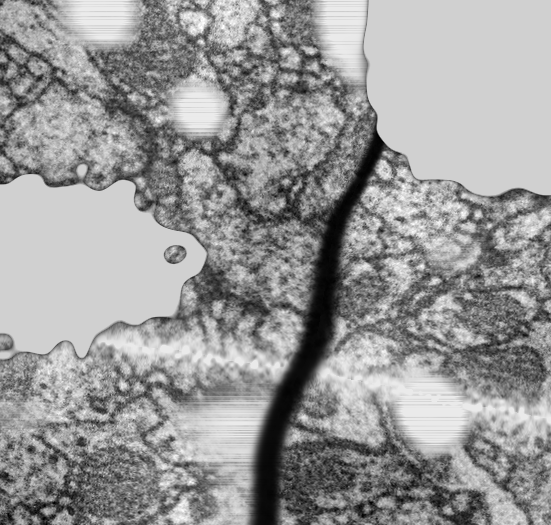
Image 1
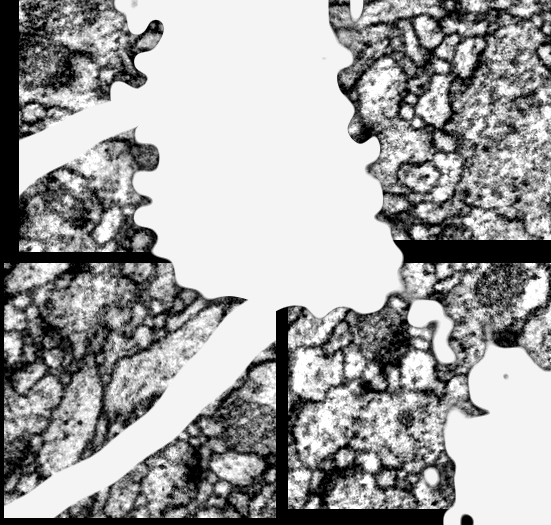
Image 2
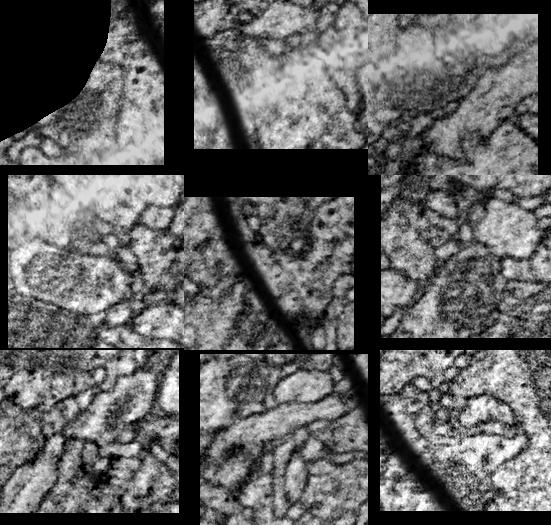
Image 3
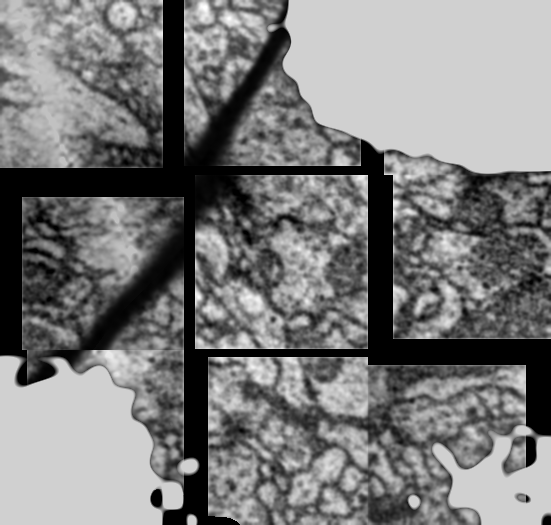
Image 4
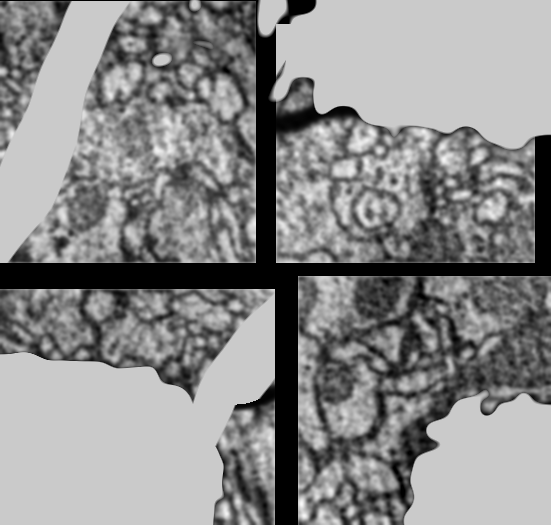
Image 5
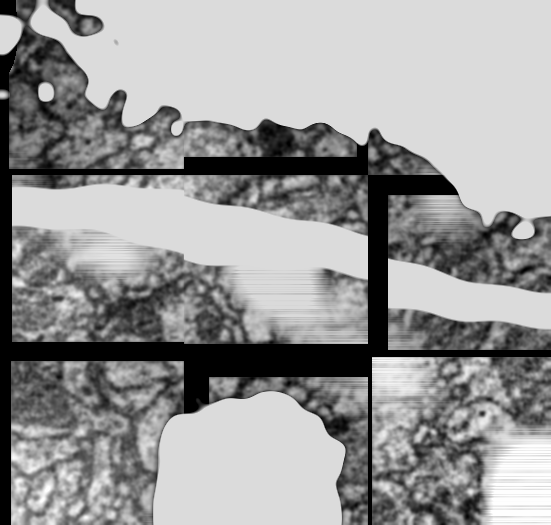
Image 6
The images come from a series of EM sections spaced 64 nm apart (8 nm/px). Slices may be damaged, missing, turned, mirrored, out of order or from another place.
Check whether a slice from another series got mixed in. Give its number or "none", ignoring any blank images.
none

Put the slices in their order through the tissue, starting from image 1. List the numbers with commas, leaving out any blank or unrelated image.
1, 3, 6, 4, 5, 2

